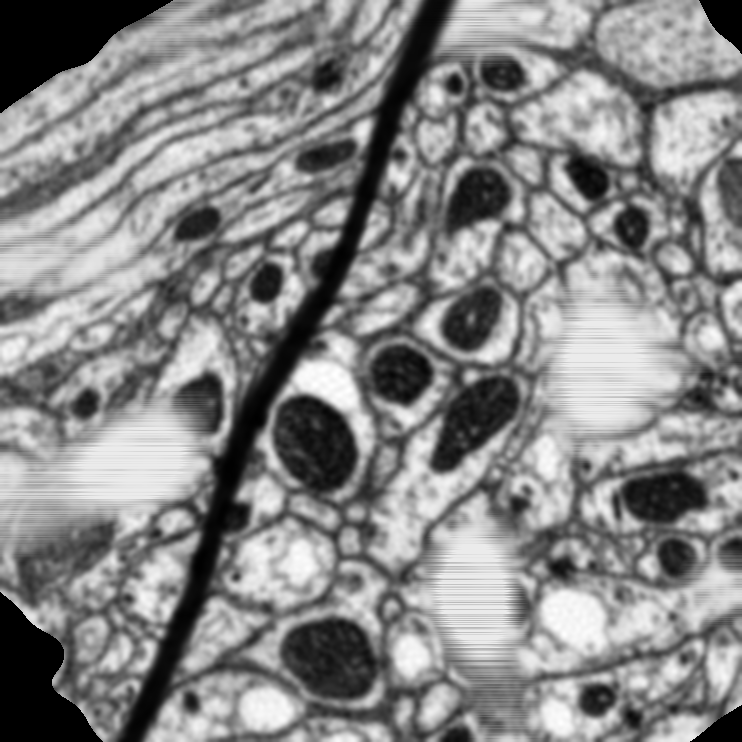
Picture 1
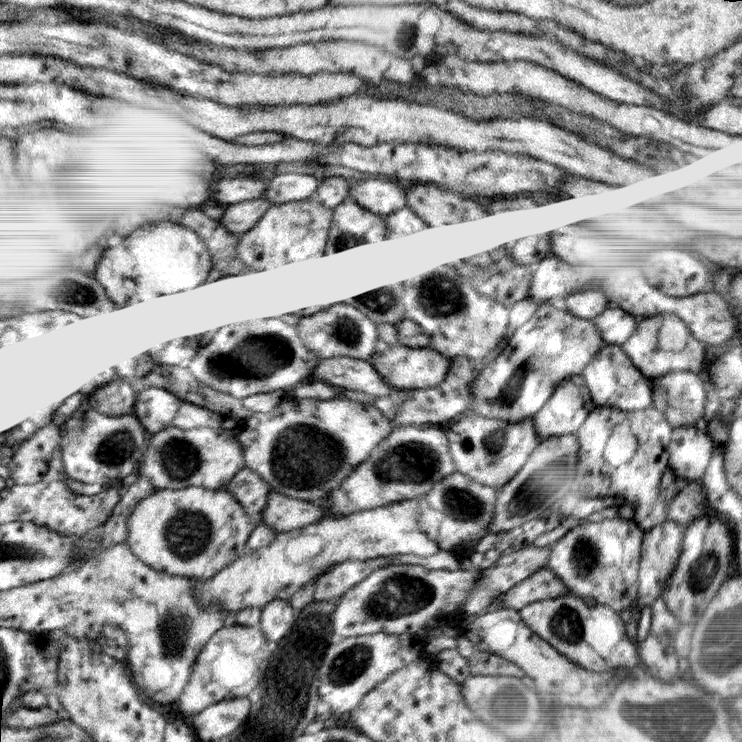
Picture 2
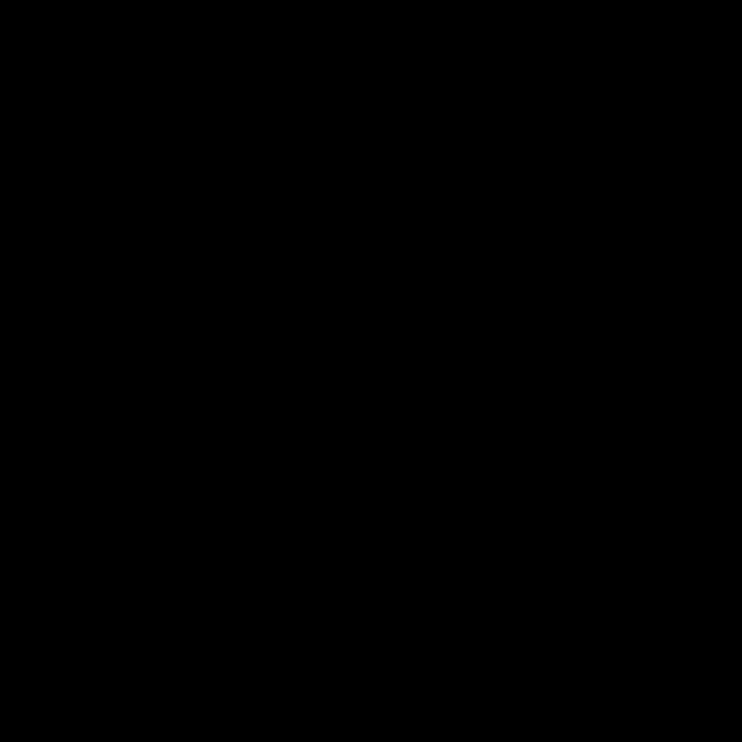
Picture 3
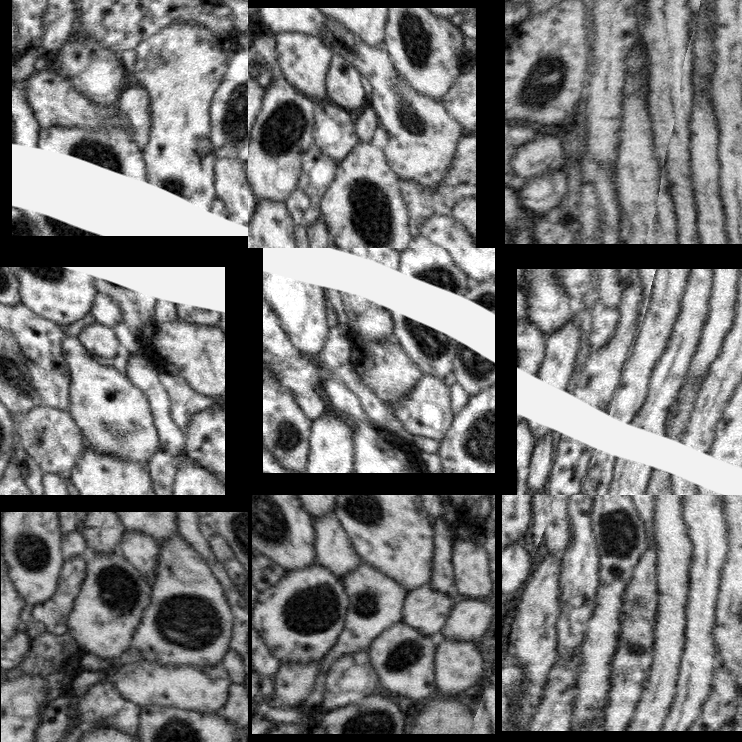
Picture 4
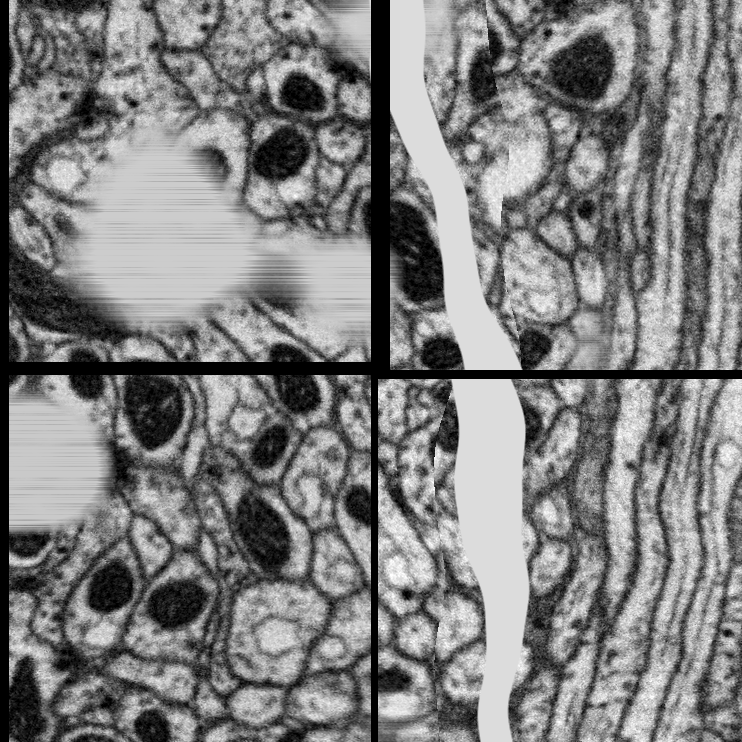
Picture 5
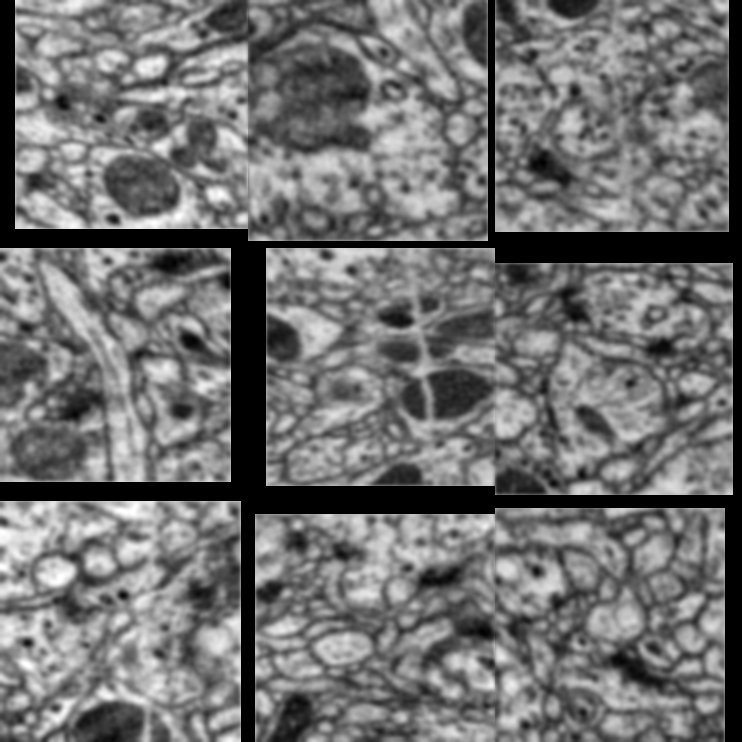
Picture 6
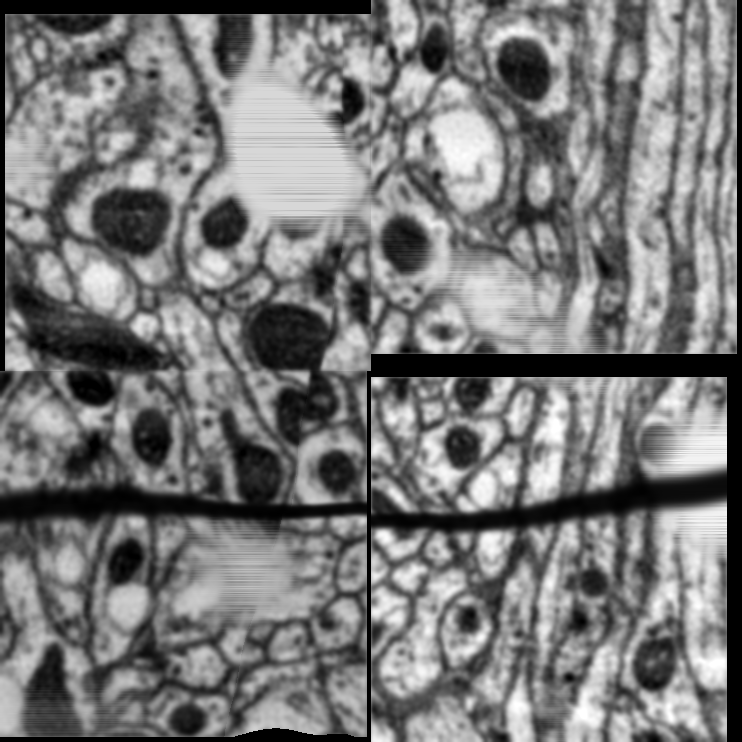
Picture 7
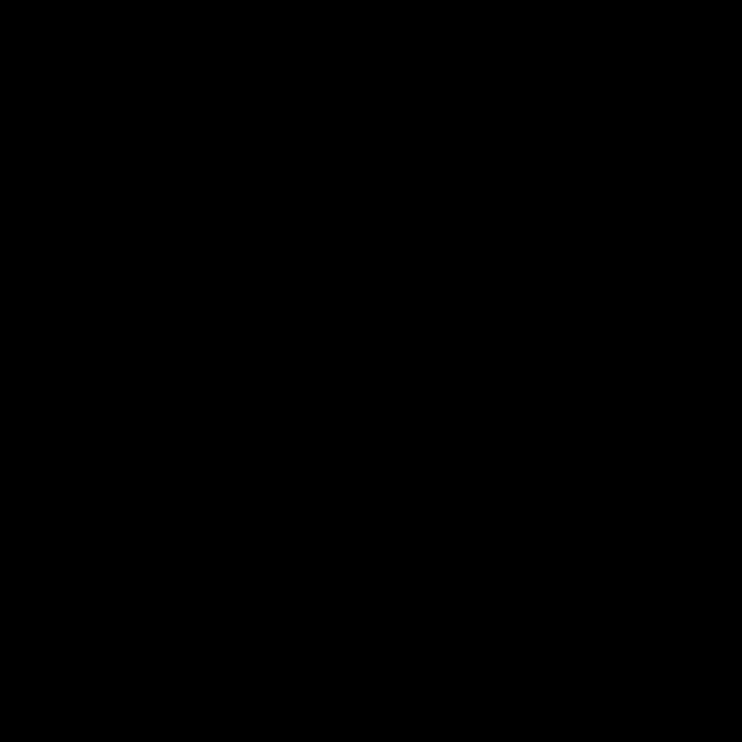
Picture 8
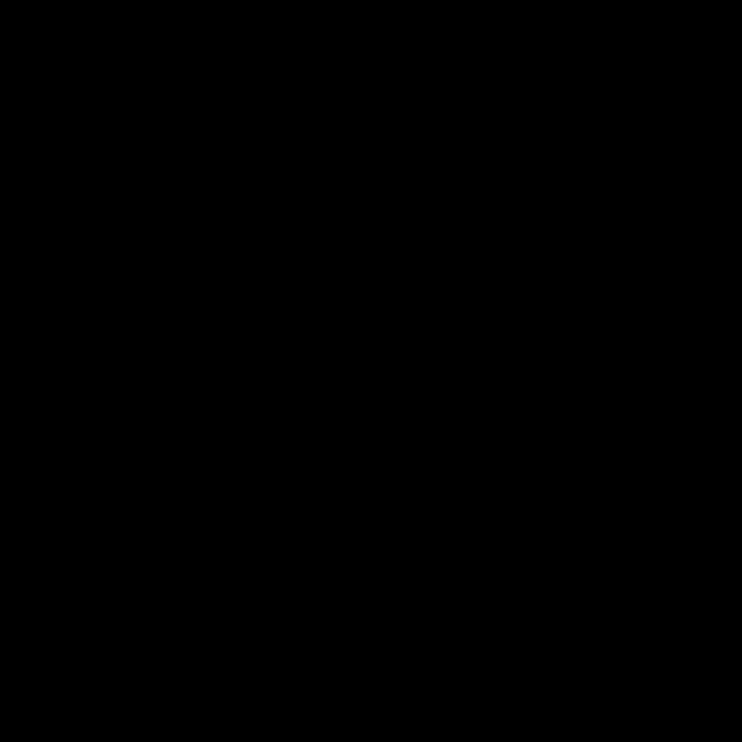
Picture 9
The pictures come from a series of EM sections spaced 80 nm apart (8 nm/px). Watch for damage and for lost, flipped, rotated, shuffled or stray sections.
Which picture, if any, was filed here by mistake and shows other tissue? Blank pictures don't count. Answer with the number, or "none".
6

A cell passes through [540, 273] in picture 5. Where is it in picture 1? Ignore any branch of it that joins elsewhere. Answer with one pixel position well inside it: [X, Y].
[267, 297]

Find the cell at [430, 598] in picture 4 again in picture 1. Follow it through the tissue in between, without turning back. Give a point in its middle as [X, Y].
[525, 162]

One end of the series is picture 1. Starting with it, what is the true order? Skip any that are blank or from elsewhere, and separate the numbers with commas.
1, 7, 2, 5, 4

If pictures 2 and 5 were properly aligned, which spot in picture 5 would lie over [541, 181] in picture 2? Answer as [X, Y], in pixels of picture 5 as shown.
[588, 552]

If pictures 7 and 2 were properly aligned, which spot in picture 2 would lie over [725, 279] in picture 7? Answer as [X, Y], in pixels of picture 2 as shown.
[295, 13]

